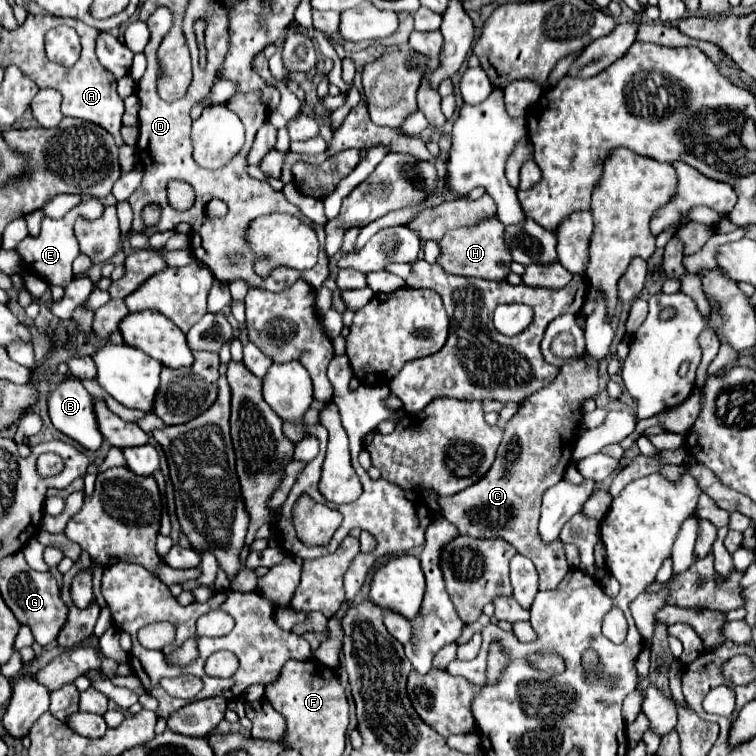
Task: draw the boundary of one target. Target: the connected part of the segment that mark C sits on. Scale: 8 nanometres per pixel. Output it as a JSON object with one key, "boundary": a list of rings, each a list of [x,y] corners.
{"boundary":[[[587,351],[573,363],[561,367],[559,377],[551,385],[533,393],[523,407],[505,423],[503,441],[497,451],[495,465],[471,489],[455,497],[439,497],[441,515],[453,523],[463,535],[499,537],[515,545],[515,549],[529,557],[539,573],[539,591],[555,589],[569,571],[561,539],[545,545],[537,531],[541,495],[547,487],[559,483],[571,463],[571,449],[581,429],[583,401],[599,393],[599,365]]]}

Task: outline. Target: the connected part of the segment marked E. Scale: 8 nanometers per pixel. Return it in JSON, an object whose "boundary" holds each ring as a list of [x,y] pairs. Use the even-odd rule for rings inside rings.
{"boundary":[[[87,199],[87,201],[81,201],[81,205],[77,205],[73,211],[69,211],[63,219],[43,219],[41,223],[41,233],[37,239],[33,237],[27,237],[25,241],[19,243],[17,247],[17,253],[21,255],[25,267],[29,271],[33,271],[35,275],[39,275],[43,281],[47,281],[49,285],[61,285],[61,287],[67,287],[73,279],[73,271],[71,271],[71,263],[73,259],[79,255],[79,243],[73,235],[73,223],[83,217],[87,221],[93,221],[93,219],[99,219],[99,215],[103,215],[103,205],[99,199]]]}

